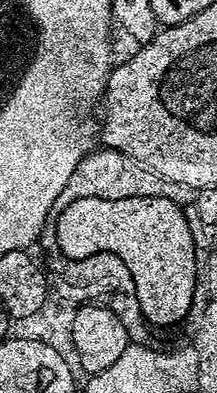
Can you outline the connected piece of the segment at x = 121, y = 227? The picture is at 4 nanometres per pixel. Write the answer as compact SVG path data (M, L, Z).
M161 198L80 199L66 207L58 216L56 230L58 248L67 258L90 257L95 253L113 253L118 256L130 270L141 310L146 321L153 327L172 326L187 316L188 309L192 306L192 297L198 294L197 260L190 224L178 204Z

